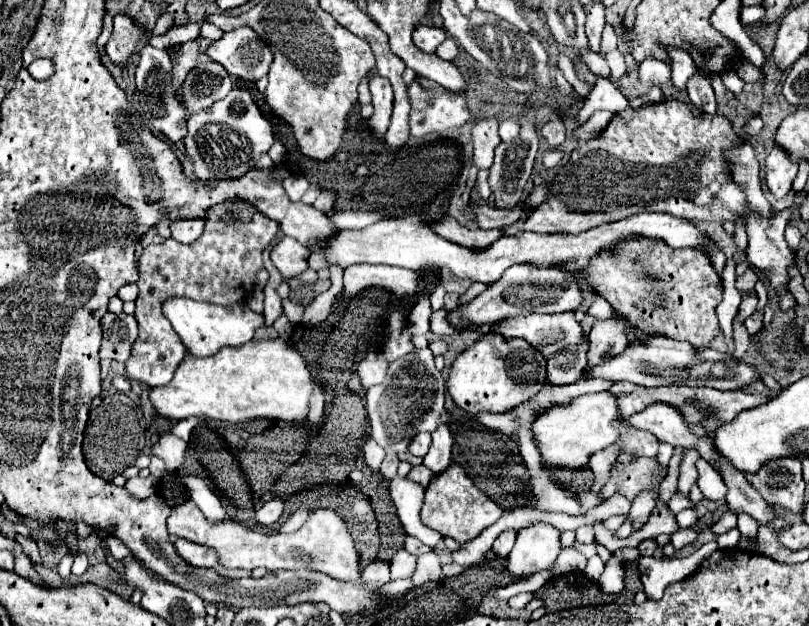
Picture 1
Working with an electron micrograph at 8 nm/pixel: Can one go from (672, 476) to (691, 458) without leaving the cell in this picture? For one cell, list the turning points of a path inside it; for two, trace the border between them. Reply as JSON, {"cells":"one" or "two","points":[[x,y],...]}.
{"cells":"two","points":[[677,493],[677,482],[679,482],[679,464],[681,464],[681,460],[683,460],[683,456],[685,456],[684,449]]}

